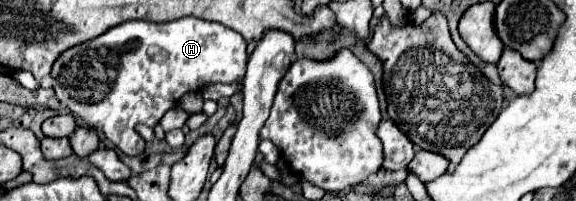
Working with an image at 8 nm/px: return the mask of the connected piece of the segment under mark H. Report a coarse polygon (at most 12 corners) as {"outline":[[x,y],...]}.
{"outline":[[197,17],[127,21],[53,63],[57,99],[125,155],[189,91],[245,77]]}

